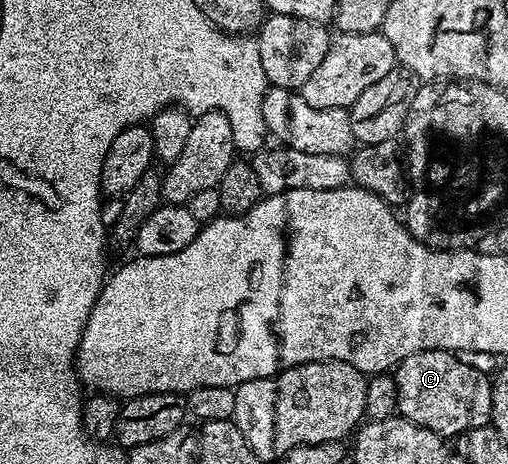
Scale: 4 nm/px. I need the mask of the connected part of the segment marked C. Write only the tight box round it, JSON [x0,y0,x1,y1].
[393,350,492,440]

